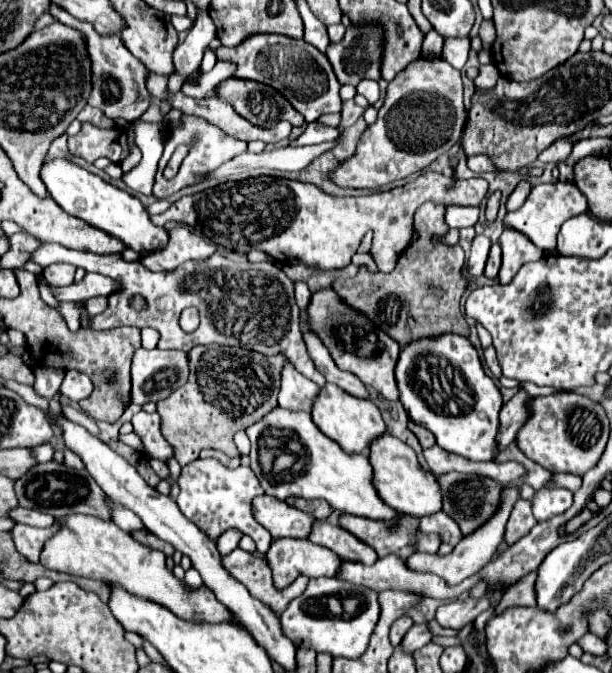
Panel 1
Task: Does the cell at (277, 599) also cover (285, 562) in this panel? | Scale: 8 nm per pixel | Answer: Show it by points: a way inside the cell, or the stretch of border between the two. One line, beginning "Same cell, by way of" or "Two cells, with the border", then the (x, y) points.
Two cells, with the border (266, 558), (272, 570), (274, 585), (276, 585), (277, 588), (283, 589), (289, 587), (289, 584), (292, 584), (299, 576), (306, 576), (310, 579)

